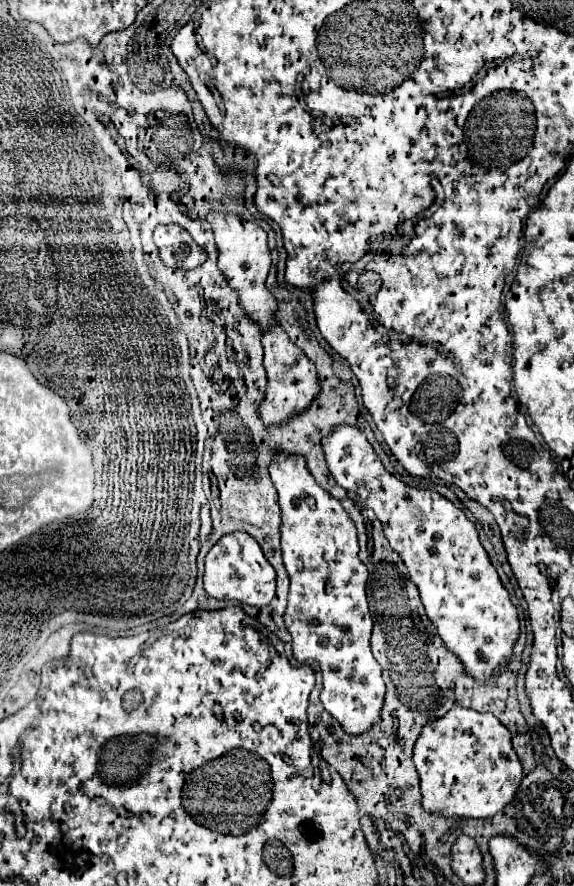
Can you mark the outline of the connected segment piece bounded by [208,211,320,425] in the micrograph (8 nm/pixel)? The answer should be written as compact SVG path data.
M214 211L208 215L208 221L212 223L216 247L220 251L218 269L224 273L232 291L236 291L238 303L248 315L248 319L256 321L256 325L262 331L260 343L264 347L264 369L268 373L268 389L266 389L266 399L260 405L260 417L264 425L282 423L290 415L304 411L312 403L312 399L318 395L320 387L318 387L314 363L304 355L300 347L296 347L290 341L290 337L282 329L280 319L276 315L278 301L266 287L266 277L272 265L268 235L256 223L242 221L238 215L232 215L232 213Z

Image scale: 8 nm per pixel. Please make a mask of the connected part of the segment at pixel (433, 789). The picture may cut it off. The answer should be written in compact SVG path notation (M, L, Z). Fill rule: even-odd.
M454 707L444 717L424 725L414 745L414 765L420 775L422 807L442 817L494 817L514 801L522 781L522 765L512 749L510 731L492 713L476 713L464 707Z

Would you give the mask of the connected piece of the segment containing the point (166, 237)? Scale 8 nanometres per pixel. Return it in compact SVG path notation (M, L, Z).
M178 225L156 227L154 243L160 259L172 269L196 269L208 259L208 253Z

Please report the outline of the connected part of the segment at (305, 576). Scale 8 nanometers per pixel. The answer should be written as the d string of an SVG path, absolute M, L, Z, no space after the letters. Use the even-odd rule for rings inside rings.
M276 451L274 461L270 465L270 477L280 495L280 507L282 507L280 543L282 543L284 567L290 575L290 593L288 593L284 623L292 637L294 659L302 665L314 663L320 667L324 675L324 689L320 695L324 709L342 725L342 729L348 735L364 735L374 727L376 721L380 721L386 687L382 679L382 669L370 651L372 617L370 617L366 595L368 569L358 559L356 527L348 517L348 513L342 509L340 501L334 499L330 493L326 493L314 481L302 457L290 457L282 451Z

